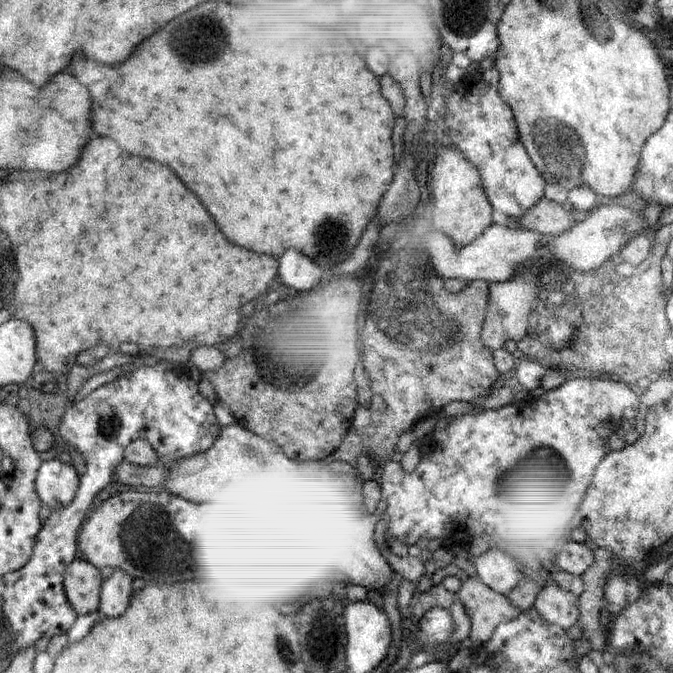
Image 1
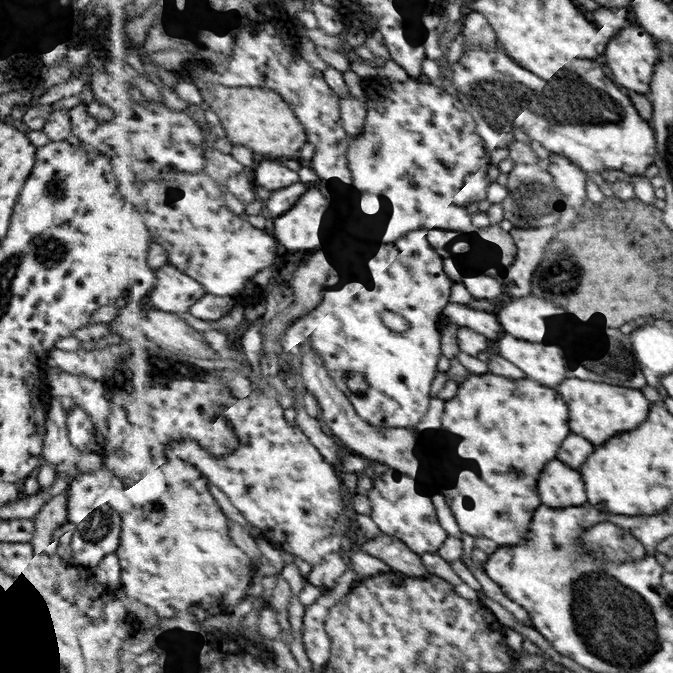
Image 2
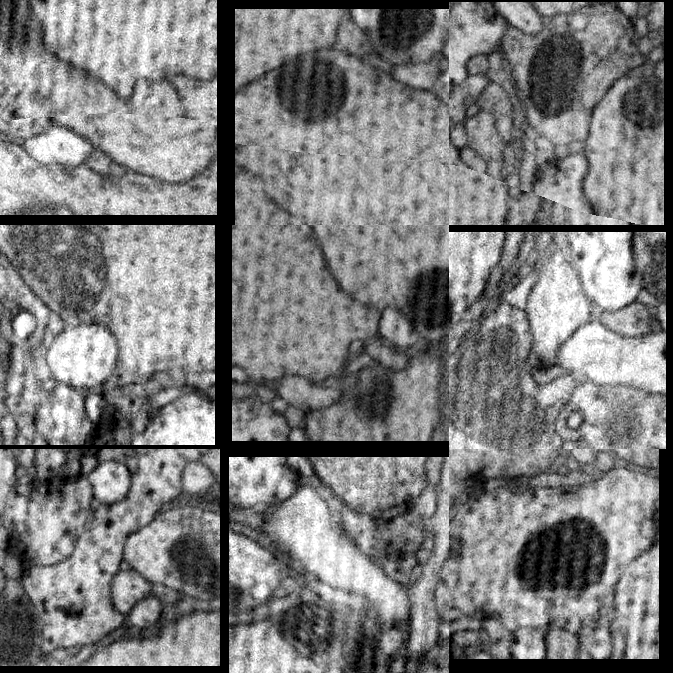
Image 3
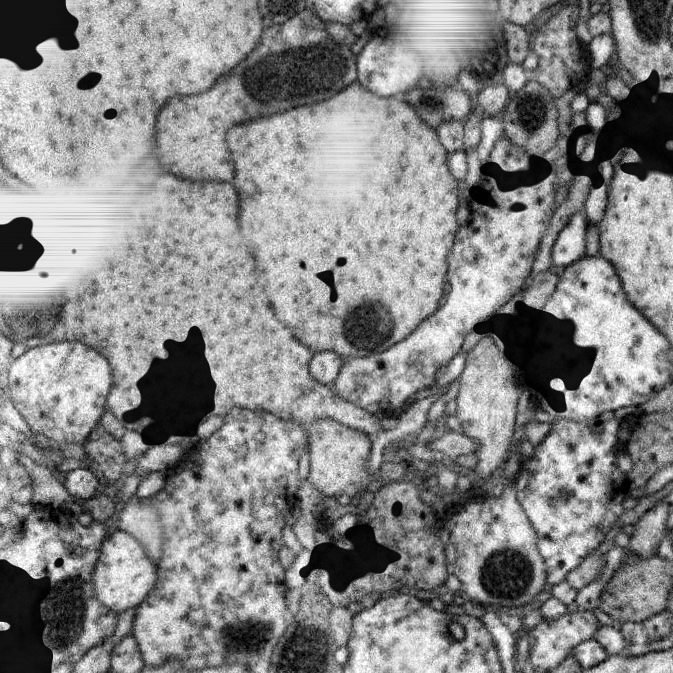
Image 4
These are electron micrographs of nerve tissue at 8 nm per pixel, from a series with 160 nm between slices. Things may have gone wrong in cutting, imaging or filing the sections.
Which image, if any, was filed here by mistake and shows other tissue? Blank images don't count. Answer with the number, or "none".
2

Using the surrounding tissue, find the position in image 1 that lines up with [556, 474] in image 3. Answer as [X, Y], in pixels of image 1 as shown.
[499, 399]

